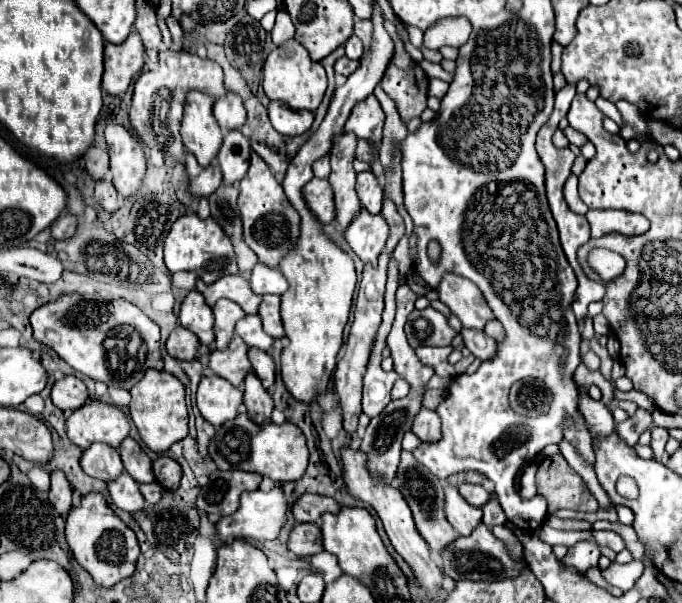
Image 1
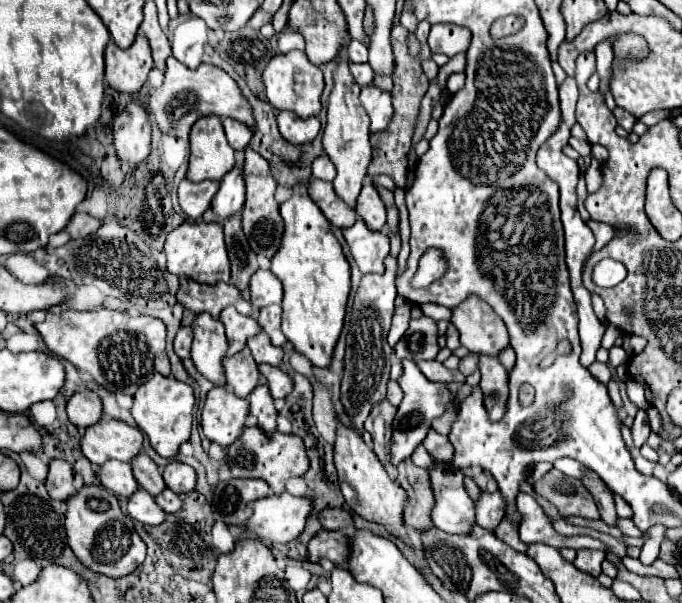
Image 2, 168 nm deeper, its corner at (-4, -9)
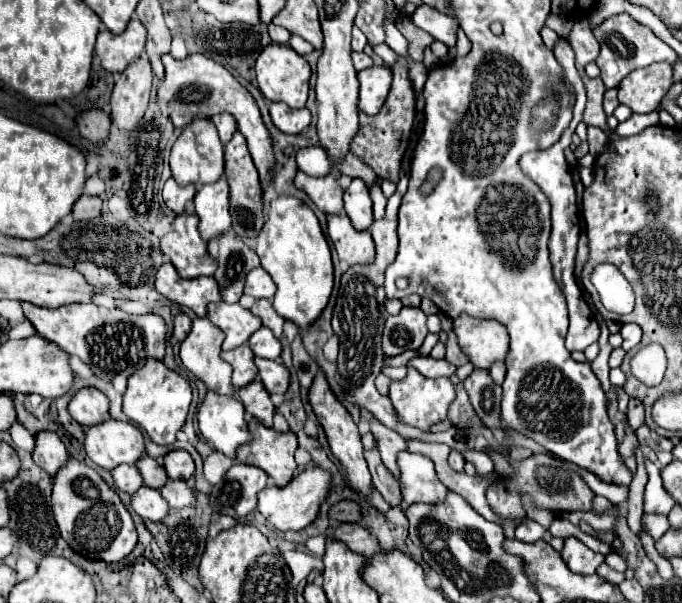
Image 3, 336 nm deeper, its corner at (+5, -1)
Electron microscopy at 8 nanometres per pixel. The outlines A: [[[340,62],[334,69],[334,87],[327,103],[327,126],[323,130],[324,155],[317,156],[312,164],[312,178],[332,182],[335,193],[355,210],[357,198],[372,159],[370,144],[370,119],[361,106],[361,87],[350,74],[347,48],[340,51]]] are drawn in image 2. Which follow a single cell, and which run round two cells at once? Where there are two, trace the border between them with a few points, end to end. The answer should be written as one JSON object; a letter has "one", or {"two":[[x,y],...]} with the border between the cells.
{"A":{"two":[[324,153],[334,166],[335,176],[332,181]]}}

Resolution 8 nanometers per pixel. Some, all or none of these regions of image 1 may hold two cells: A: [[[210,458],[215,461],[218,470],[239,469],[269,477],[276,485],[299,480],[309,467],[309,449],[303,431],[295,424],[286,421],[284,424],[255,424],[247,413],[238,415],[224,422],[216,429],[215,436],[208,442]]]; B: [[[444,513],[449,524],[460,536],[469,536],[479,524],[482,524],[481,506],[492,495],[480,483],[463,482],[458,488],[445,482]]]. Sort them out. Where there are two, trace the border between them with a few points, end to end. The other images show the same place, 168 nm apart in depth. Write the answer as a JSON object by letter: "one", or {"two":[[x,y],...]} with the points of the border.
{"A":"one","B":{"two":[[458,488],[461,496],[466,501],[480,507]]}}

